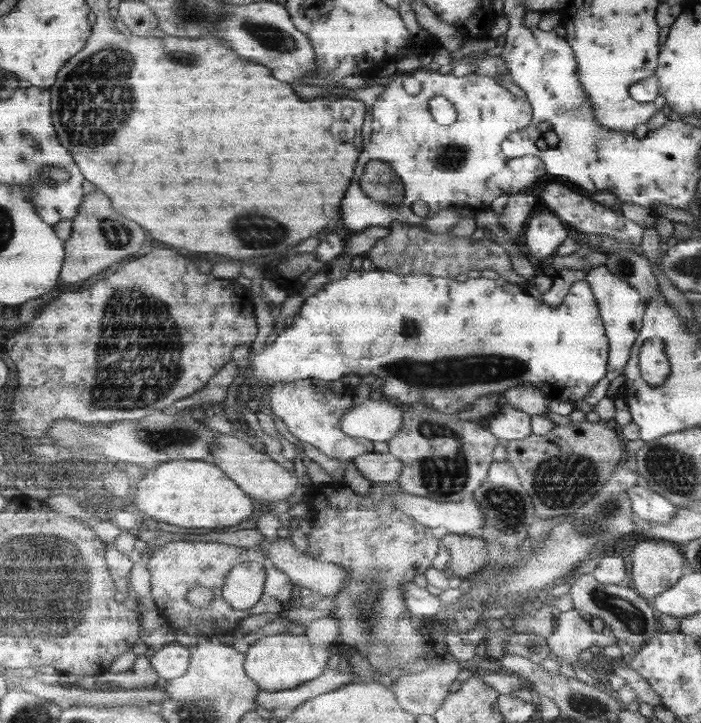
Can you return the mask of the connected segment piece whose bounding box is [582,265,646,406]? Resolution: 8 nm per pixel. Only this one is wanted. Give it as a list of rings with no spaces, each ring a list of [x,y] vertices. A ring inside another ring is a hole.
[[[604,265],[587,267],[584,271],[586,274],[582,274],[582,280],[588,282],[590,288],[592,288],[592,294],[596,298],[598,310],[603,320],[605,333],[608,334],[608,338],[611,338],[611,358],[608,362],[608,372],[586,396],[586,402],[595,406],[599,400],[606,396],[610,382],[624,373],[624,366],[627,366],[627,363],[630,361],[632,344],[638,338],[642,328],[646,301],[635,288],[632,288],[631,283],[624,282],[624,279],[612,273],[612,270]]]

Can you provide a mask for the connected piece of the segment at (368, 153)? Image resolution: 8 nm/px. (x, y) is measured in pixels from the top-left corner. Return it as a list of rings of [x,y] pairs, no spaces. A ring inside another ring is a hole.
[[[418,70],[411,75],[422,84],[422,90],[417,95],[406,92],[406,88],[404,88],[406,76],[393,77],[374,104],[371,142],[365,147],[364,154],[358,162],[356,182],[352,182],[352,190],[348,192],[348,198],[344,200],[344,221],[350,231],[359,233],[370,226],[384,226],[384,228],[390,229],[392,223],[396,223],[396,219],[410,223],[423,222],[426,218],[434,218],[443,208],[490,209],[496,198],[500,198],[504,194],[511,196],[522,191],[526,192],[534,186],[534,182],[539,177],[549,173],[542,158],[534,156],[534,154],[510,158],[503,150],[503,142],[508,137],[523,132],[533,124],[535,108],[532,102],[514,96],[508,88],[504,88],[494,78],[484,78],[475,72],[458,77],[453,73],[441,74],[439,71]],[[440,95],[447,96],[458,108],[460,119],[452,126],[440,124],[432,113],[430,101]],[[373,160],[392,163],[398,174],[403,177],[406,198],[402,202],[402,206],[378,202],[376,198],[370,198],[370,194],[366,194],[360,178],[364,176],[368,163]],[[418,200],[424,200],[429,204],[427,217],[418,216],[412,211],[412,206]]]

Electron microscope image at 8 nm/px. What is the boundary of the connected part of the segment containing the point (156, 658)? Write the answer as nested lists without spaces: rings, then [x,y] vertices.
[[[178,642],[164,646],[152,657],[152,663],[160,675],[167,680],[174,680],[188,674],[192,668],[192,650]]]

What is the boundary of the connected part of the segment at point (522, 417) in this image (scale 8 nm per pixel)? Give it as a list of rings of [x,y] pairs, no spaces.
[[[510,404],[504,405],[501,411],[495,413],[491,418],[489,429],[498,438],[507,441],[524,440],[535,433],[533,417]]]

